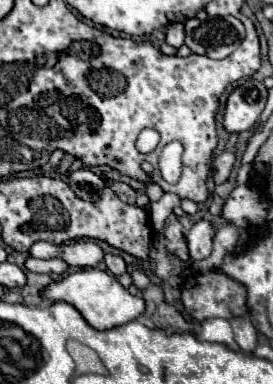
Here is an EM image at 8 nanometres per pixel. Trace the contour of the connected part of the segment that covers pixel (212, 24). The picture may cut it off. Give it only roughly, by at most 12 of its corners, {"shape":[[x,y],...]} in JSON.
{"shape":[[233,16],[191,18],[185,46],[225,58],[245,38]]}

